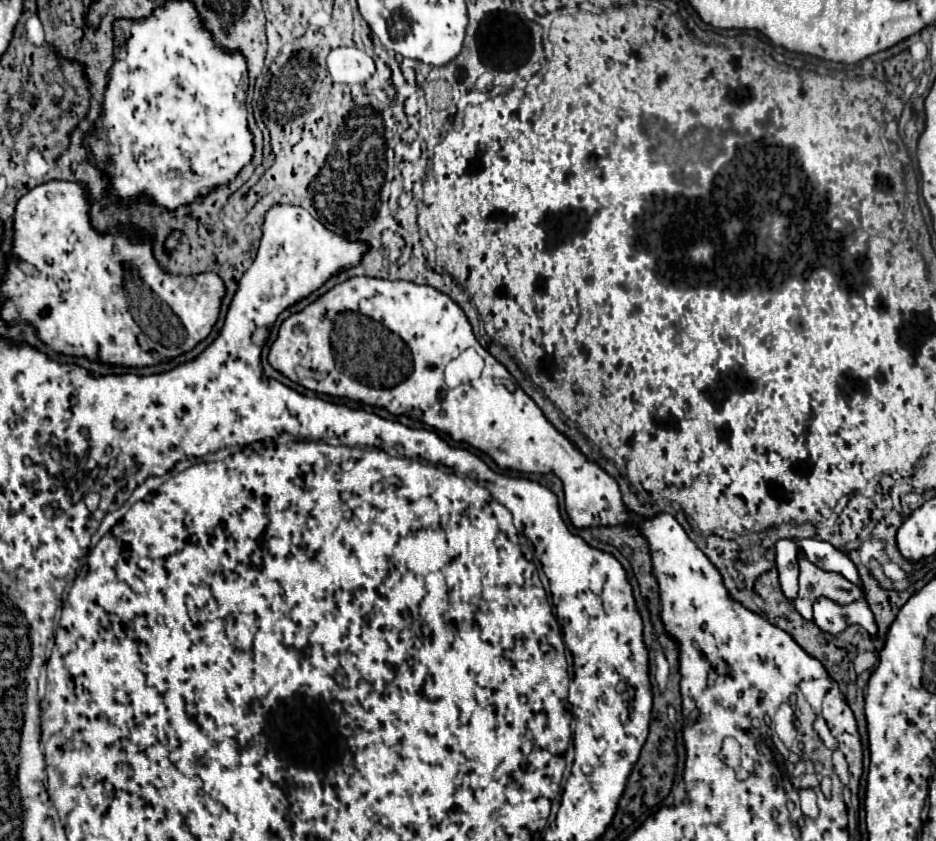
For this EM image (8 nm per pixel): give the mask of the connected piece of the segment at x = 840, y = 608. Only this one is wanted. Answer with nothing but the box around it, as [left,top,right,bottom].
[814,597,878,639]

